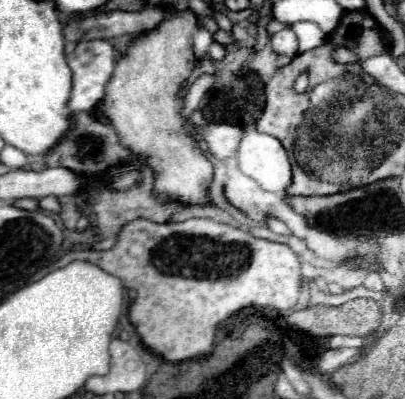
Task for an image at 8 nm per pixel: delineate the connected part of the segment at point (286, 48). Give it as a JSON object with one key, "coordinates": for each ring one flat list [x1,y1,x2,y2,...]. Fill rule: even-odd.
{"coordinates":[[283,28,279,32,275,32,271,36,271,44,273,50,277,54,285,54,285,56,295,56,299,52,299,44,297,44,297,36,291,28]]}

